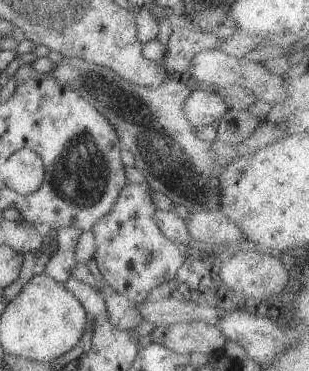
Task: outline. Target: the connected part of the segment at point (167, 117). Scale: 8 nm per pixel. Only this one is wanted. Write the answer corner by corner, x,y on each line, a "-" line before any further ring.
65,56
47,74
63,87
70,87
88,100
113,125
124,148
133,154
136,160
134,165
145,175
151,190
165,194
175,204
183,204
189,212
220,209
220,178
219,170
212,165
217,160
210,152
212,144
197,138
192,124
185,116
185,101
195,87
191,82
186,79
169,79
158,87
142,87
134,85
110,68

